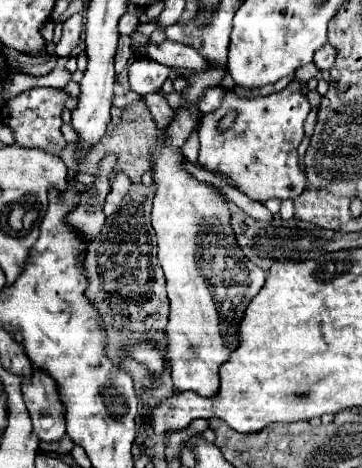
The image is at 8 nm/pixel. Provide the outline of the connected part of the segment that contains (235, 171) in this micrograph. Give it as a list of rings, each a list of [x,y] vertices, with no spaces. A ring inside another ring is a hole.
[[[293,81],[289,83],[285,89],[271,93],[267,97],[239,97],[235,91],[225,91],[225,97],[221,101],[221,105],[213,111],[201,117],[199,121],[199,141],[201,141],[201,149],[199,149],[199,157],[197,163],[207,169],[207,171],[221,171],[223,175],[227,175],[233,185],[245,193],[247,197],[251,197],[253,201],[265,203],[267,199],[295,199],[297,195],[303,193],[305,189],[305,171],[299,165],[299,153],[297,147],[303,139],[303,123],[311,111],[311,105],[307,101],[307,85]],[[227,111],[235,111],[235,121],[231,127],[227,129],[219,129],[219,121],[227,115]]]

